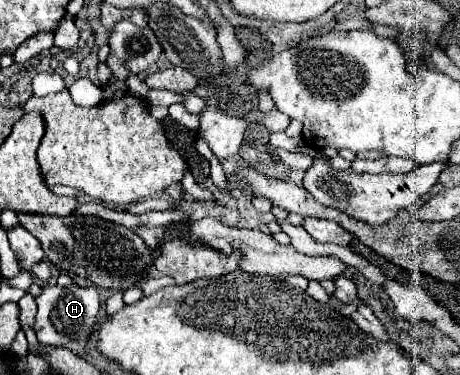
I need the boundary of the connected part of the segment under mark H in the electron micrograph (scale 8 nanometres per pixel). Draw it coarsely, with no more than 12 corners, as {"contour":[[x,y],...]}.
{"contour":[[45,286],[41,344],[87,356],[99,314],[95,288]]}

